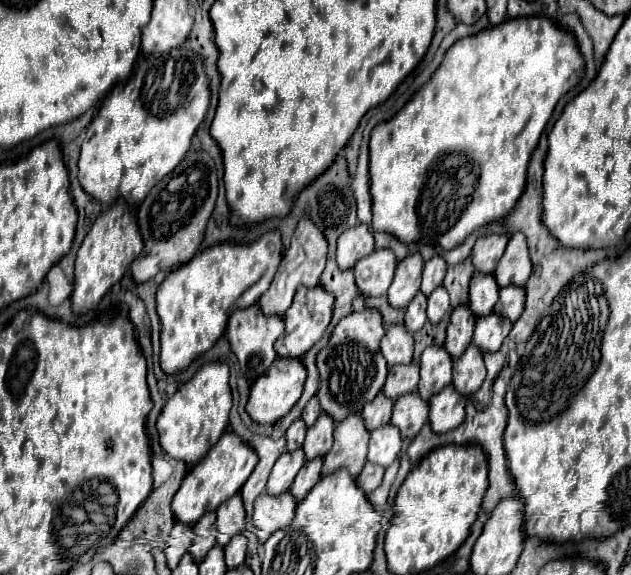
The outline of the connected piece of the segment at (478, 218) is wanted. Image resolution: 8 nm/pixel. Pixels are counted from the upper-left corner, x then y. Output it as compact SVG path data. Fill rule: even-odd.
M515 17L509 21L503 21L501 25L489 25L481 29L475 35L459 39L453 47L447 49L439 69L433 73L429 83L425 83L411 101L389 121L379 123L371 131L371 161L369 161L369 173L371 173L371 197L373 197L373 229L385 231L395 235L401 243L413 243L413 241L425 241L431 245L441 245L445 251L461 245L475 229L497 221L505 217L515 203L519 201L523 189L525 189L525 177L527 177L527 165L531 159L531 153L535 151L539 137L551 119L551 113L557 105L557 101L577 85L585 69L585 59L579 51L579 45L575 37L557 21L551 21L549 17Z

